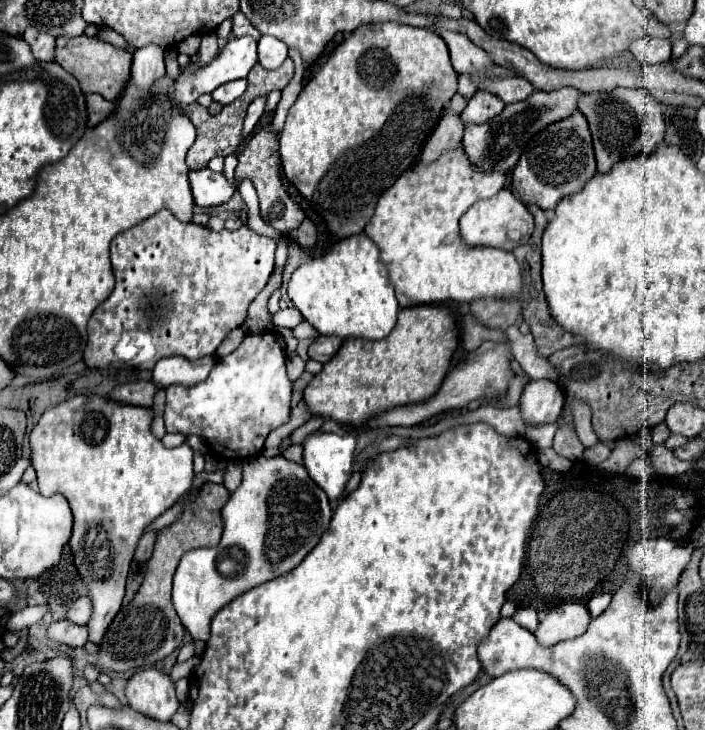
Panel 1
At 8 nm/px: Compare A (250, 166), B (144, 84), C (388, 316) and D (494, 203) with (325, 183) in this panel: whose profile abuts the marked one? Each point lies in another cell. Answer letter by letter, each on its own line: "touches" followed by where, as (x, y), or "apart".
A: touches (279, 153)
B: apart
C: touches (350, 236)
D: apart

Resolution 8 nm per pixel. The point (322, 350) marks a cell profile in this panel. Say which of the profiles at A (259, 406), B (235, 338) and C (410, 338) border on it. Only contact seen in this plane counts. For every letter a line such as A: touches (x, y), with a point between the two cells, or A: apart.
A: apart
B: apart
C: touches (336, 354)

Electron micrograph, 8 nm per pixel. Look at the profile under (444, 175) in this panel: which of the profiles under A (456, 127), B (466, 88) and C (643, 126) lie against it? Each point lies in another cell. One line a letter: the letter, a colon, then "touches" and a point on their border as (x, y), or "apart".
A: touches (439, 157)
B: apart
C: apart

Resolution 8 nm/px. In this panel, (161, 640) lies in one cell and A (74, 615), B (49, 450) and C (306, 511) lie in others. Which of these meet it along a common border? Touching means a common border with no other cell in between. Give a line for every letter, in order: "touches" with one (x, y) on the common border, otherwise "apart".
A: apart
B: touches (109, 625)
C: touches (188, 551)

